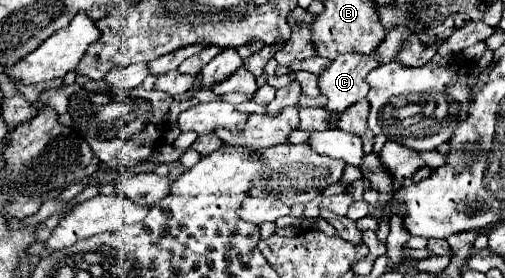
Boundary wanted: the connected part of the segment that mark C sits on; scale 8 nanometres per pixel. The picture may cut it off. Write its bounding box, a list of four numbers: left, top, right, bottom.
[319,52,379,114]

